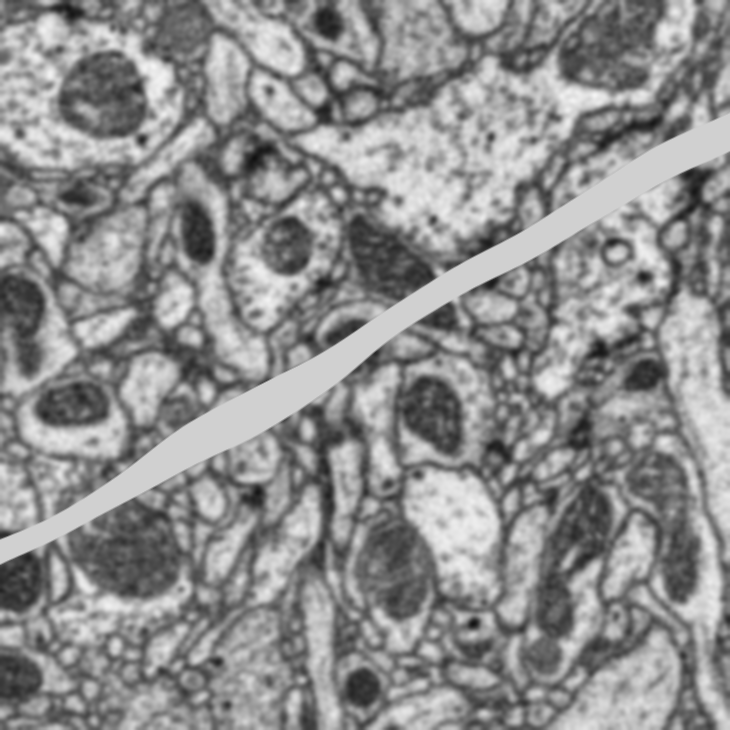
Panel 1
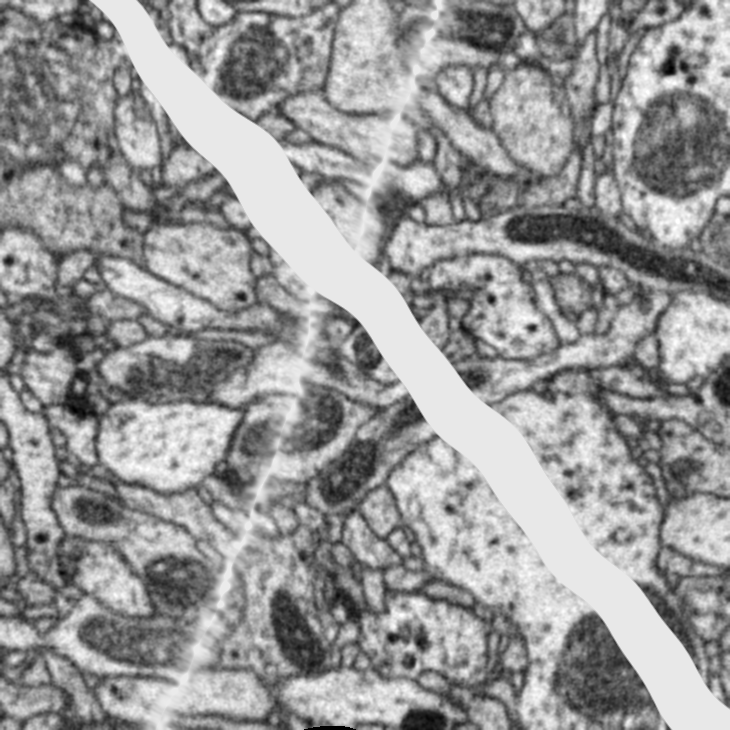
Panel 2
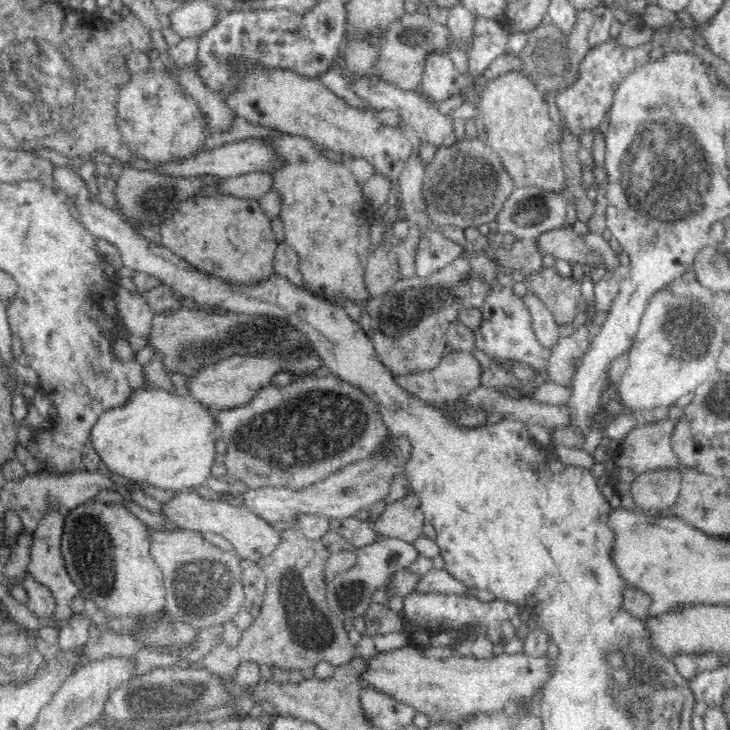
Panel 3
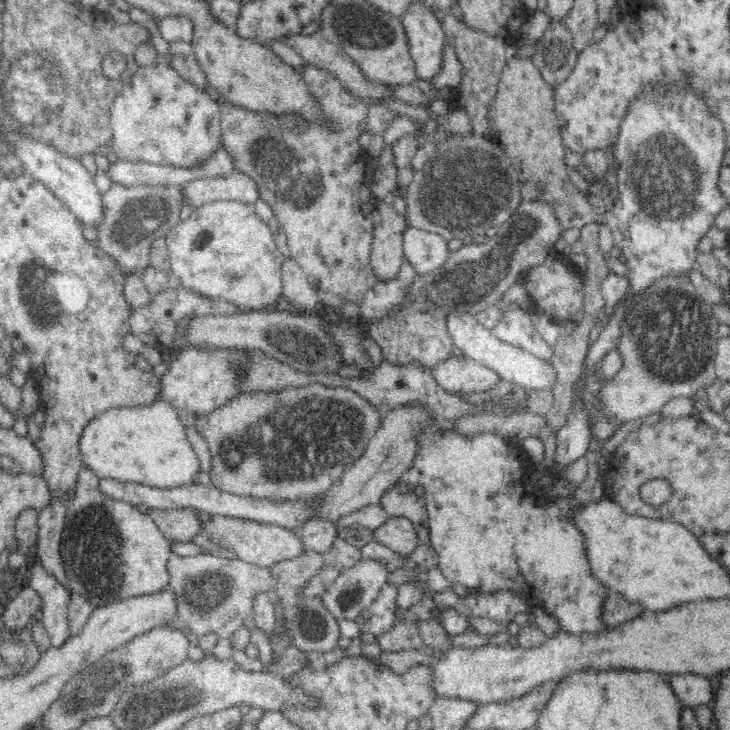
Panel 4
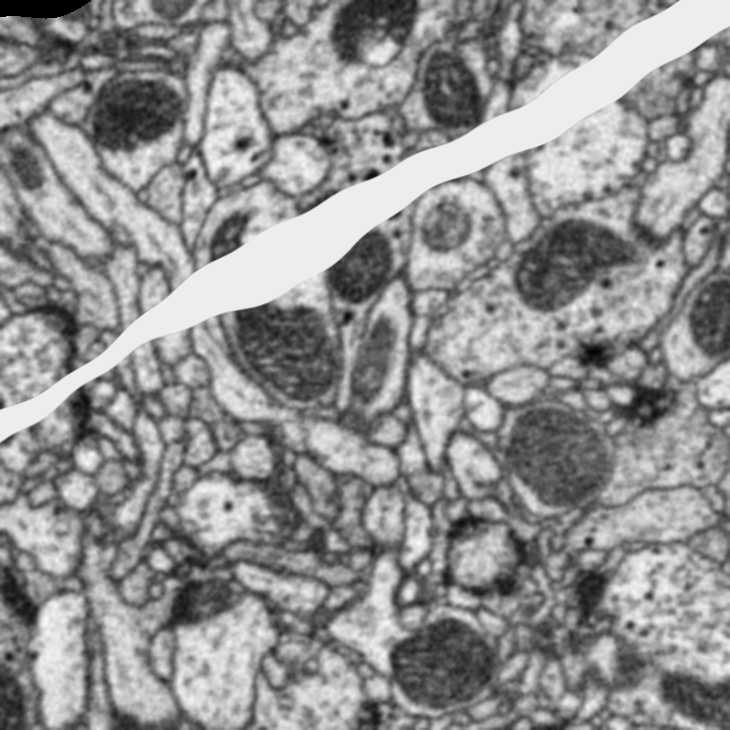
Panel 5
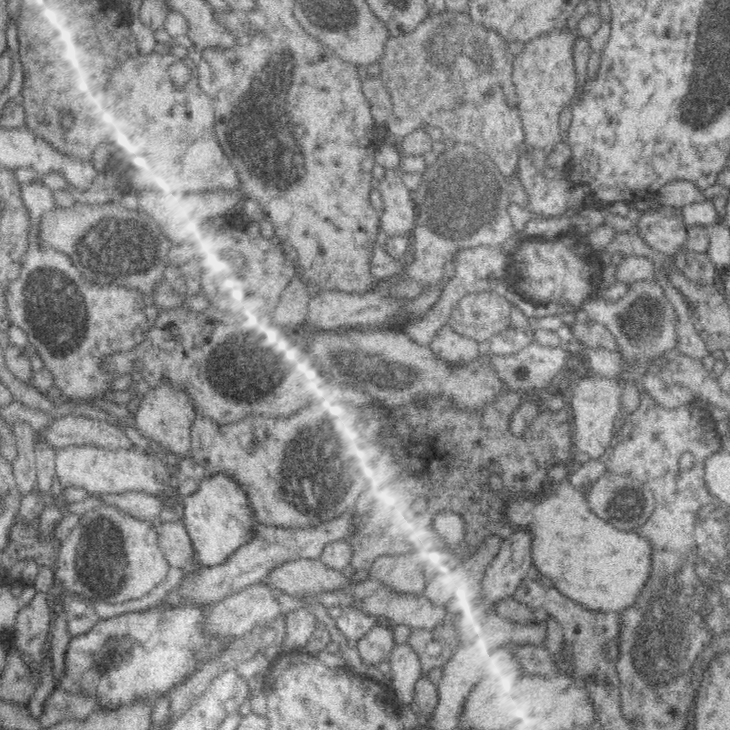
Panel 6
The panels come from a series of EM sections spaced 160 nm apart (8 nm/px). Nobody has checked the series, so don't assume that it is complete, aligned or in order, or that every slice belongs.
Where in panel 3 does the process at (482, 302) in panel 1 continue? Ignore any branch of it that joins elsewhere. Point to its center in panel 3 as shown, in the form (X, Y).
(404, 520)

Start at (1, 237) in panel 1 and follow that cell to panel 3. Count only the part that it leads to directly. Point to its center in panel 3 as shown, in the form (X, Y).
(526, 13)

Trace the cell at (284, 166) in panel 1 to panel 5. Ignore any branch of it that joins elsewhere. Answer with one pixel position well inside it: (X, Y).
(481, 555)

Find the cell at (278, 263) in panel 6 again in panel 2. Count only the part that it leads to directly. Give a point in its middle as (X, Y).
(213, 264)

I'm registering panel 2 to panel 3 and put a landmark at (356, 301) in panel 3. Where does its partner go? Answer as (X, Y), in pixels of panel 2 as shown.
(342, 318)

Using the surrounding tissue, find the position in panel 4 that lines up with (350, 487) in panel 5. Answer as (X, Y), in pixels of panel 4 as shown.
(464, 406)

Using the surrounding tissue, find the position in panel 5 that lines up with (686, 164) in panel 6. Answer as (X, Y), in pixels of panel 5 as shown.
(614, 676)

